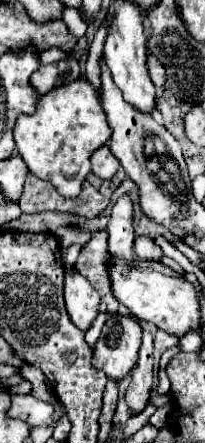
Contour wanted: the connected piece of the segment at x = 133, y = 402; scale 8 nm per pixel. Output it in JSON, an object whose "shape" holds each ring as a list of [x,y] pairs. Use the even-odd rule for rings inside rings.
{"shape":[[[142,323],[142,327],[144,327],[144,335],[142,335],[140,357],[138,357],[138,363],[132,373],[132,381],[130,381],[130,385],[126,389],[126,397],[124,397],[132,415],[138,415],[146,407],[146,403],[150,399],[150,391],[152,391],[152,377],[154,377],[150,323]]]}

